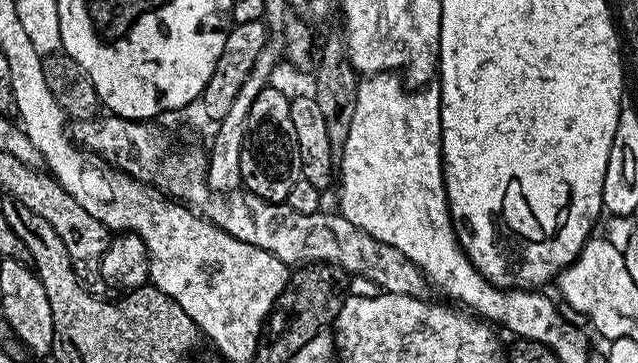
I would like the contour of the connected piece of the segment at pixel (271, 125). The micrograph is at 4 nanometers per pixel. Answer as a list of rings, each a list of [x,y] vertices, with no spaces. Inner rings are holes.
[[[268,87],[257,95],[247,120],[245,143],[241,147],[242,188],[251,197],[260,197],[266,201],[286,202],[293,183],[301,180],[301,151],[297,147],[297,130],[289,115],[291,97],[281,90]]]

